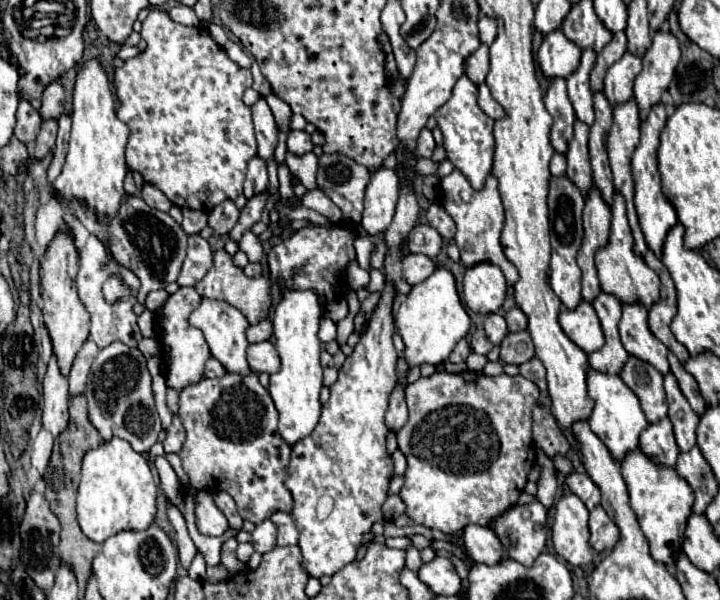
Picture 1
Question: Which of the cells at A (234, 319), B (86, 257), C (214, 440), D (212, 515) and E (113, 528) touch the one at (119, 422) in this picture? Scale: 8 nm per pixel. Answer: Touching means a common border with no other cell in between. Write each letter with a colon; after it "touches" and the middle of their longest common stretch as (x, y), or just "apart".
A: apart
B: touches (121, 343)
C: apart
D: apart
E: touches (125, 441)

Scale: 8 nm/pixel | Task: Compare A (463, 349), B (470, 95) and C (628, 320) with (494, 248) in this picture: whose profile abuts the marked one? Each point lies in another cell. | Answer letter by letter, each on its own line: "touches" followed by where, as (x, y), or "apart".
A: apart
B: touches (469, 180)
C: apart

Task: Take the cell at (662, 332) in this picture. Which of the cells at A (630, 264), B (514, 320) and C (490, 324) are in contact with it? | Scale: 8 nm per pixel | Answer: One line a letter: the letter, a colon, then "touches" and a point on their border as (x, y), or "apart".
A: touches (659, 280)
B: apart
C: apart

